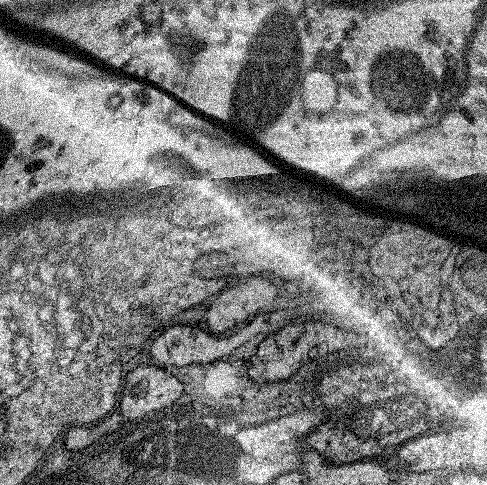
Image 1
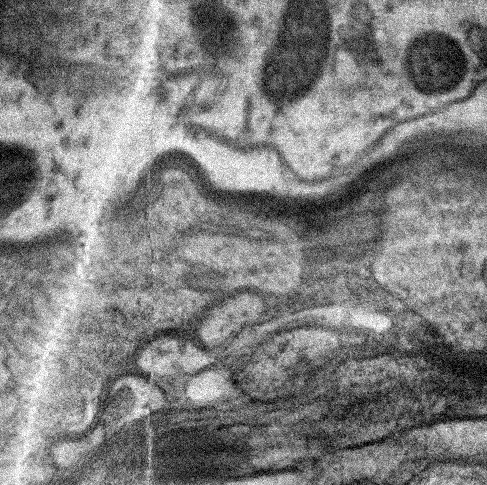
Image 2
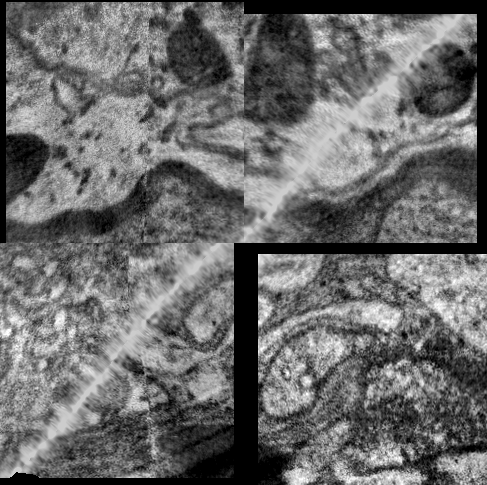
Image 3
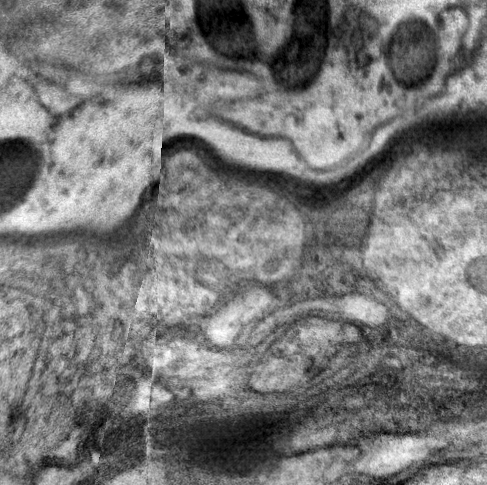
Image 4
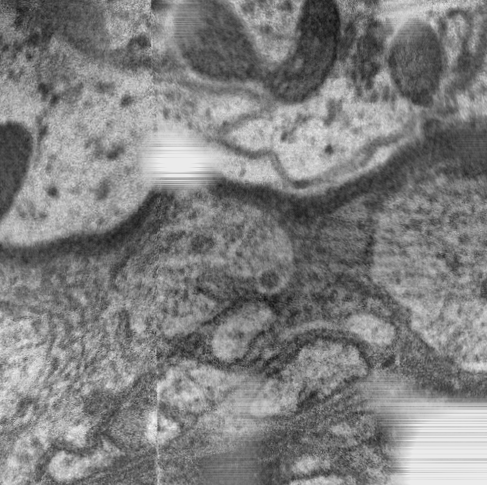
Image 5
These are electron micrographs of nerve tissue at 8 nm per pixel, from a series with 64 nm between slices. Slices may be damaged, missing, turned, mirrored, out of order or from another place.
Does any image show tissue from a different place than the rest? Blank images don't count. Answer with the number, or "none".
none

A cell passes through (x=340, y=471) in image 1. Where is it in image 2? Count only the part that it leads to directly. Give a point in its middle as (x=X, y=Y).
(x=379, y=462)

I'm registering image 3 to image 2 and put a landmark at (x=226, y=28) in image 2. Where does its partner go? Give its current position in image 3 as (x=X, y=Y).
(x=202, y=55)

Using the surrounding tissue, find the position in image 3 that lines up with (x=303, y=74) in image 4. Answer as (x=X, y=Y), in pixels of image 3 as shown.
(x=286, y=102)

